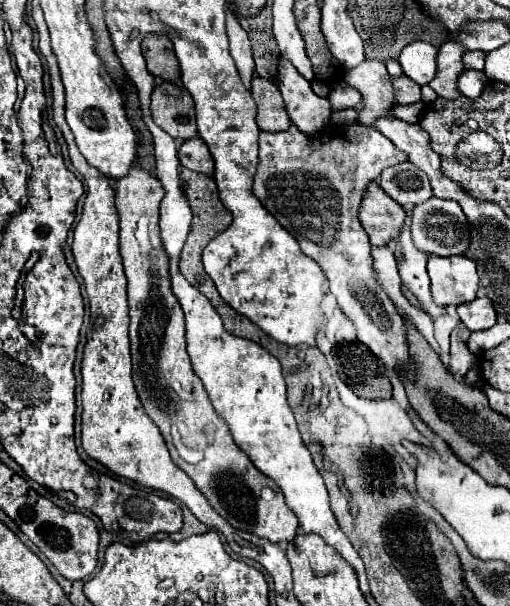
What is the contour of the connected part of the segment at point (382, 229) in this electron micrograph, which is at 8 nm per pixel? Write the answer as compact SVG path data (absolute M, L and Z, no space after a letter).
M371 181L361 199L359 219L371 239L371 245L383 247L399 235L405 213L399 203L395 203L375 181Z

